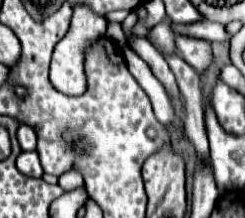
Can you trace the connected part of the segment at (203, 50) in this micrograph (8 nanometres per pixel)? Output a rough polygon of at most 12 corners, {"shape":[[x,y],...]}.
{"shape":[[180,39],[180,57],[202,73],[212,47],[202,39]]}

